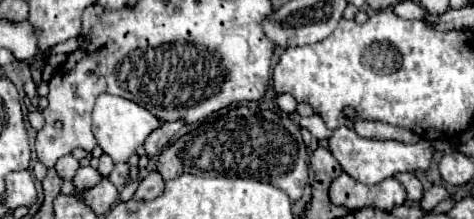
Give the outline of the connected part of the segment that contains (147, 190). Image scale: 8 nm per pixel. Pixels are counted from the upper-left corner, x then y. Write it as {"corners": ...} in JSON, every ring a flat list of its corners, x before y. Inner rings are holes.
{"corners":[[151,171,151,173,139,183,139,187,137,187,137,191,135,191,133,197,135,197,137,201,149,201,149,199,155,199,157,195,161,195,163,189,165,189,165,181,163,181,161,173,159,173,159,171]]}

